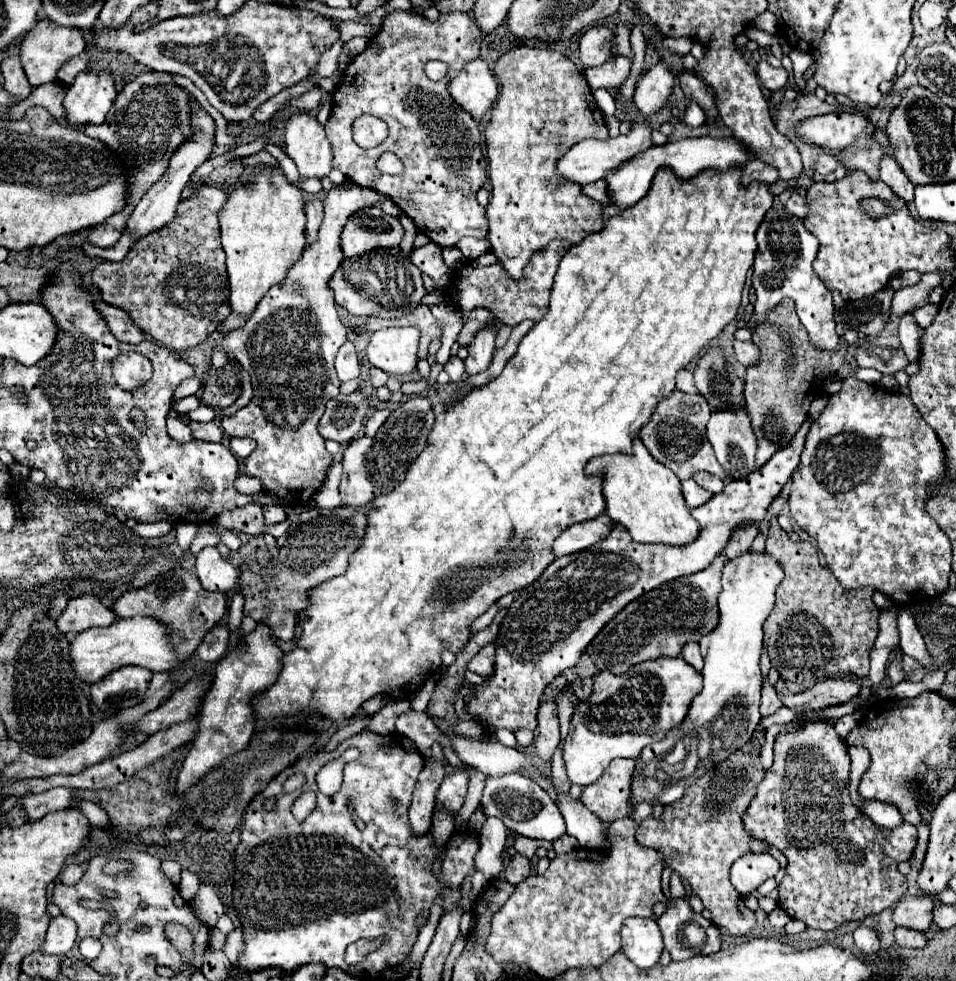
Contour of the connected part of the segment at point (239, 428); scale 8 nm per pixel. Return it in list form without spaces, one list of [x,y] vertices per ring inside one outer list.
[[[351,185],[351,189],[327,191],[325,217],[319,229],[317,243],[305,249],[303,257],[291,267],[283,289],[269,289],[267,295],[259,301],[259,307],[255,309],[255,313],[247,319],[247,323],[239,327],[237,331],[227,333],[221,339],[223,351],[229,357],[239,361],[239,365],[251,375],[251,383],[253,383],[251,403],[229,417],[223,417],[221,427],[225,435],[229,437],[251,437],[257,441],[257,449],[245,459],[245,473],[261,479],[263,489],[267,493],[283,499],[285,503],[291,503],[291,507],[305,505],[315,495],[315,491],[323,485],[325,473],[331,465],[331,455],[325,449],[325,439],[317,433],[317,423],[325,411],[327,401],[339,395],[339,379],[337,379],[333,361],[339,347],[347,339],[347,331],[343,323],[339,321],[333,293],[329,289],[329,279],[343,261],[339,235],[351,213],[363,207],[371,207],[381,199],[385,197],[379,195],[377,191],[363,189],[359,185]]]

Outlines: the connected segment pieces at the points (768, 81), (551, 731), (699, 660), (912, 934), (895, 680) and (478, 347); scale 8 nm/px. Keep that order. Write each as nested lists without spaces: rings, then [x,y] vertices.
[[[761,61],[759,65],[757,65],[757,75],[759,75],[759,79],[761,79],[761,83],[771,91],[771,93],[775,93],[775,91],[781,91],[785,85],[787,85],[787,77],[789,77],[789,73],[783,69],[783,67],[771,67],[767,61]]]
[[[547,701],[547,703],[541,703],[539,705],[539,713],[537,713],[537,719],[539,719],[539,727],[537,727],[537,737],[535,737],[535,751],[537,755],[549,763],[551,757],[553,757],[553,751],[557,749],[559,745],[559,719],[557,719],[557,705],[555,701]]]
[[[687,643],[687,647],[683,647],[683,651],[681,651],[681,657],[689,665],[693,665],[697,671],[703,669],[703,657],[699,653],[699,643]]]
[[[897,927],[895,929],[895,941],[903,949],[915,949],[915,947],[923,947],[927,943],[927,933],[911,931],[907,927]]]
[[[900,647],[895,649],[896,659],[892,661],[892,663],[887,668],[887,675],[891,680],[891,687],[896,686],[898,683],[904,680],[904,672],[902,666],[902,653]]]
[[[493,327],[477,333],[475,341],[467,347],[469,357],[465,359],[465,371],[467,371],[465,377],[477,375],[489,367],[493,351],[495,351],[495,337],[497,337],[497,329]]]

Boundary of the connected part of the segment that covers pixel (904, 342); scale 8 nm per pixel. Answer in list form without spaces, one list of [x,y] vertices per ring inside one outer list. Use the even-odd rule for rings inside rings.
[[[903,317],[899,321],[899,339],[901,339],[901,349],[905,351],[909,361],[919,359],[919,339],[921,339],[921,329],[915,323],[913,317]]]

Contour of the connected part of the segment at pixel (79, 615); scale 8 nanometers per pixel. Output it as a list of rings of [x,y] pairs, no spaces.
[[[81,595],[69,599],[67,609],[57,621],[61,633],[81,633],[91,627],[107,627],[115,621],[115,613],[101,603],[97,595]]]

